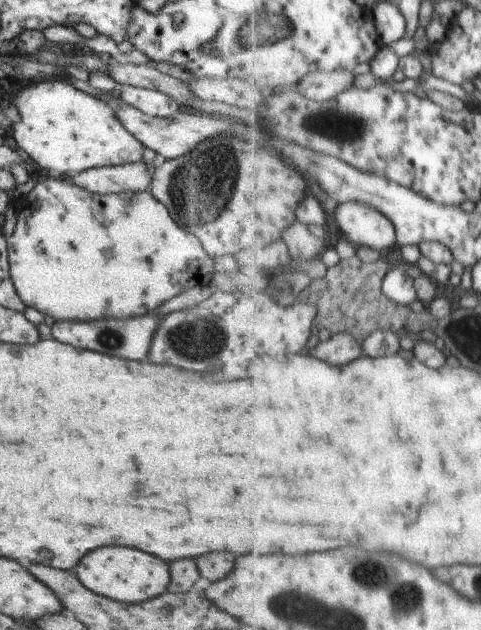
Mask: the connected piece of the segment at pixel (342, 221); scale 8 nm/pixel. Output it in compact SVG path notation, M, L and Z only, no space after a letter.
M338 203L334 222L344 238L355 246L369 245L380 250L397 244L396 226L376 208L363 203Z

